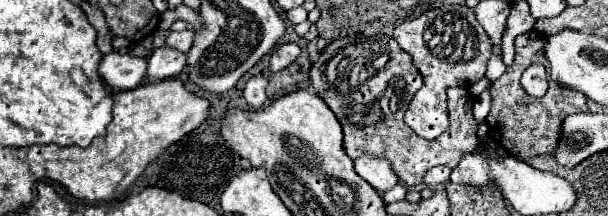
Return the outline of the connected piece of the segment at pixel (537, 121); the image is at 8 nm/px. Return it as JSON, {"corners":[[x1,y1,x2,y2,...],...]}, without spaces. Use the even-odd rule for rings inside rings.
{"corners":[[535,29,515,37,515,61,505,73,491,85,491,111,487,115,489,135,497,145,507,149,513,157,525,161,529,157,551,153,553,145,557,145,557,129,561,129,561,121,567,115,587,111,587,97,579,91,559,87,550,78,550,64,545,57,545,41,543,35],[539,63,545,66,549,82,549,91,545,97,531,97,519,83,521,73,531,65]]}

